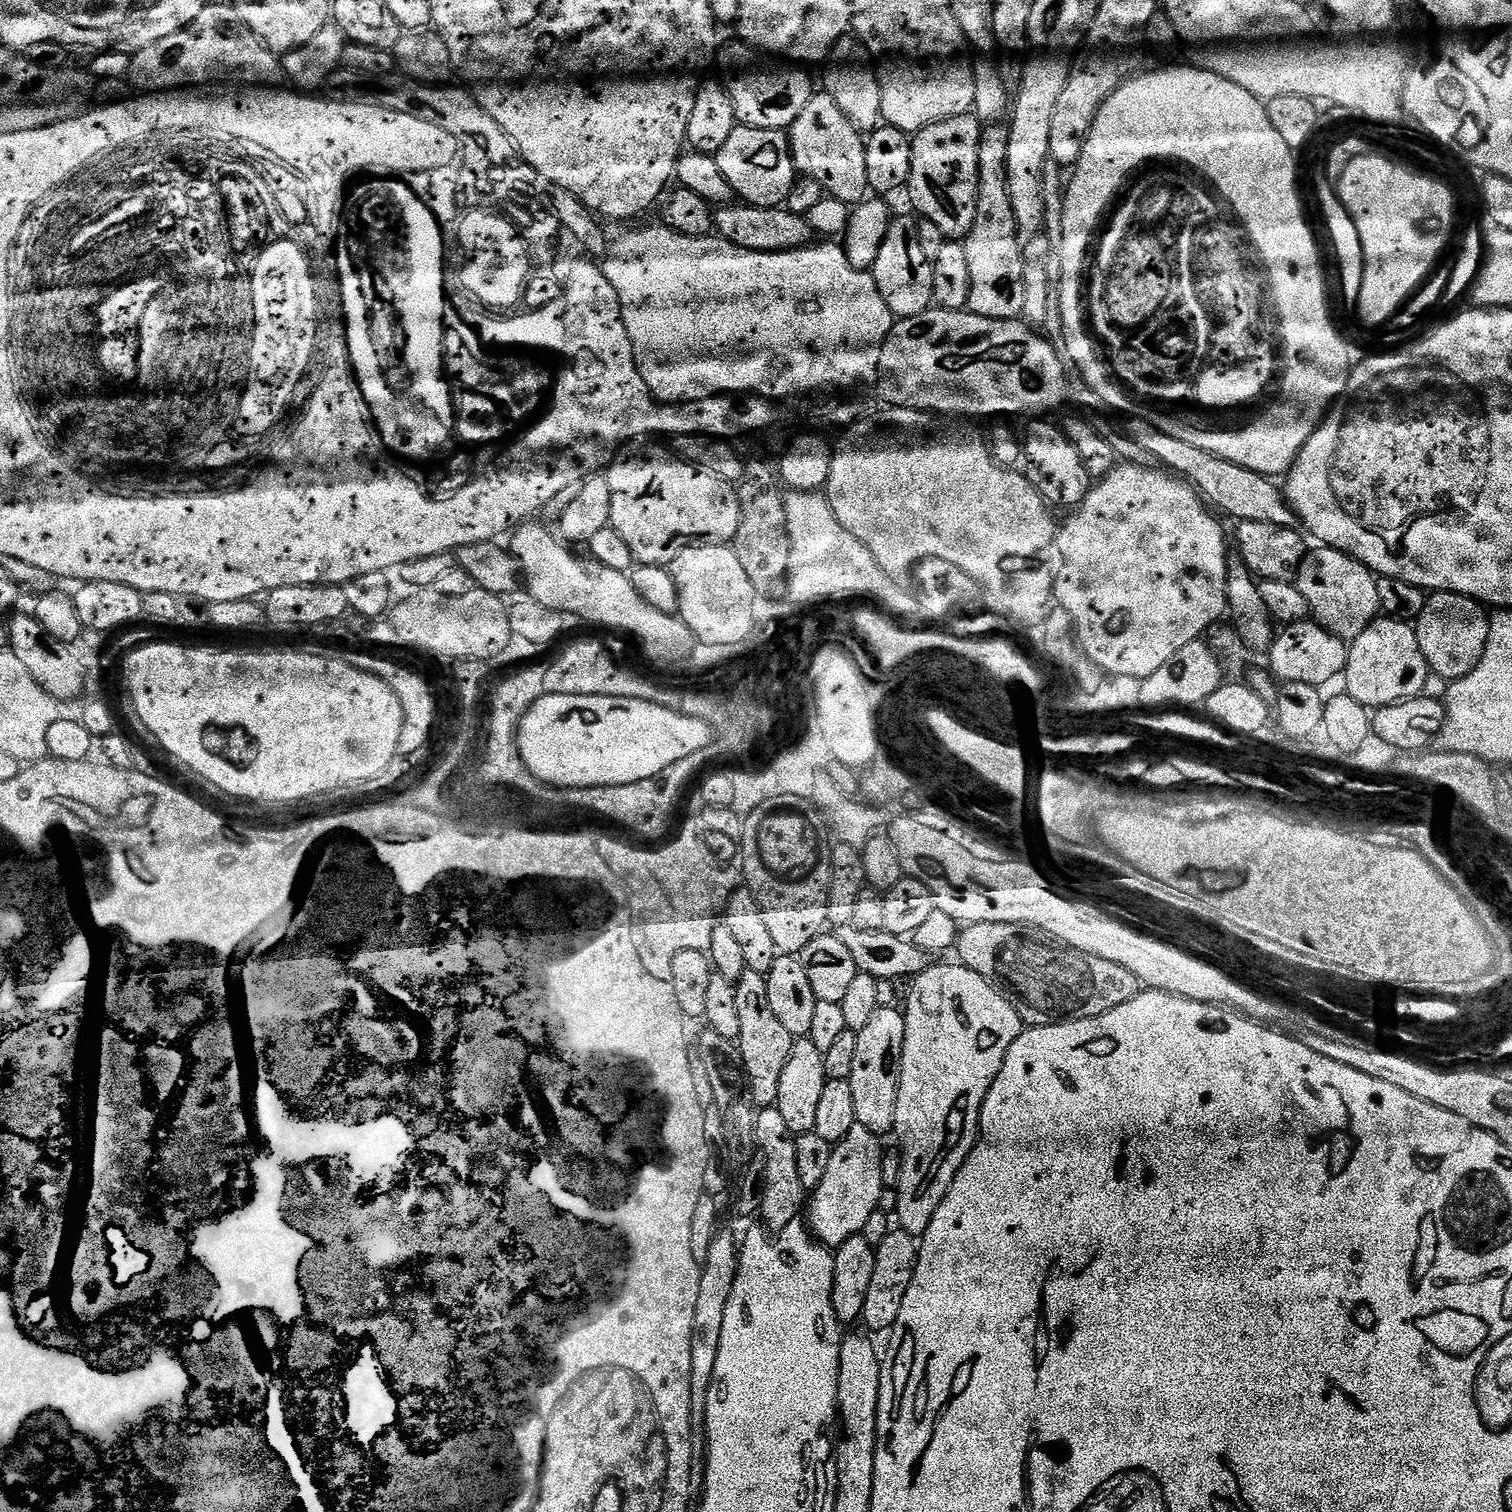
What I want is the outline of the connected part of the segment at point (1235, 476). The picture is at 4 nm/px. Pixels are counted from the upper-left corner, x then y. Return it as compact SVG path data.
M1146 418L1130 421L1126 432L1143 449L1153 453L1169 473L1191 484L1213 509L1219 510L1225 517L1233 516L1236 522L1266 522L1283 528L1297 527L1296 512L1288 505L1288 497L1275 479L1246 470L1234 462L1226 462L1226 458L1218 458L1206 450L1198 450L1198 446L1190 446L1190 442L1182 442L1182 438L1174 438L1158 430Z

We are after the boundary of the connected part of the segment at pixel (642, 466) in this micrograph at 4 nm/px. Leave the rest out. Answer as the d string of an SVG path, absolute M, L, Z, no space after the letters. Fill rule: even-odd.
M640 442L628 446L607 465L606 475L610 482L611 528L617 532L632 551L637 565L671 565L672 559L682 550L694 546L731 545L734 534L738 534L740 521L740 499L730 482L718 478L705 468L696 468L677 458L667 447L659 448L656 442Z

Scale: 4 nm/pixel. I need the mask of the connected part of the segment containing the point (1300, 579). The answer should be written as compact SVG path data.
M1316 546L1300 563L1294 583L1302 590L1302 598L1306 598L1311 619L1338 639L1351 642L1381 615L1376 581L1374 573L1353 556L1333 548Z

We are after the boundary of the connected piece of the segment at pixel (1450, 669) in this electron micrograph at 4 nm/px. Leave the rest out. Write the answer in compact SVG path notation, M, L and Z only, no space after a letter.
M1433 592L1428 596L1422 614L1414 621L1418 646L1426 658L1429 669L1444 682L1461 680L1478 666L1486 650L1490 612L1479 600L1471 600L1457 592Z

